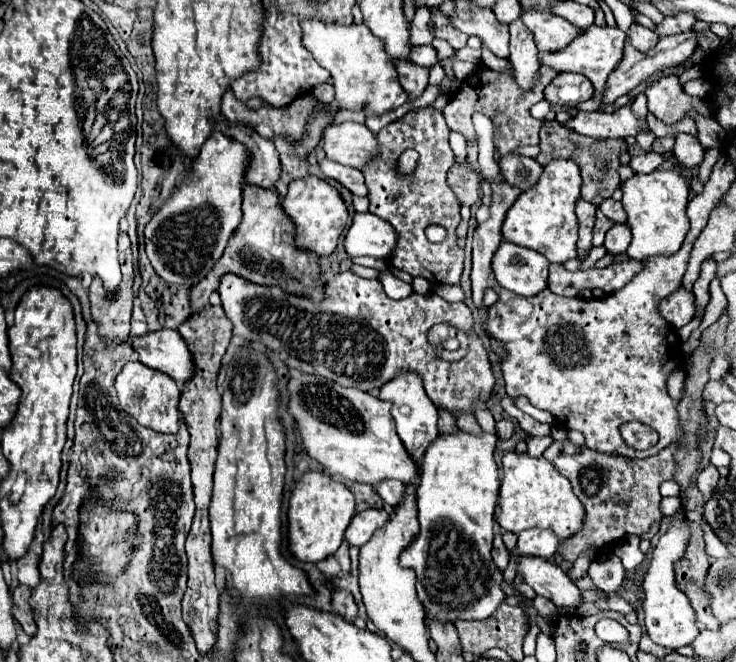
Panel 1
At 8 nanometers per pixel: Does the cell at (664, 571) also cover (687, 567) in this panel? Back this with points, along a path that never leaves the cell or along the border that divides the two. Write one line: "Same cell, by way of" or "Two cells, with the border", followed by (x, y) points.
Two cells, with the border (689, 522), (691, 526), (689, 544), (685, 558), (675, 563), (675, 581), (676, 586), (688, 597), (690, 606), (695, 610), (697, 621)

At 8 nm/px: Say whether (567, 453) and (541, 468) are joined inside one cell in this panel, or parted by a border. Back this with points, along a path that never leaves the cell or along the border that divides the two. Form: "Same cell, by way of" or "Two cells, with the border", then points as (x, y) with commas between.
Two cells, with the border (543, 457), (549, 460), (556, 467), (556, 470), (570, 481), (575, 497), (580, 500), (581, 505), (584, 507)

